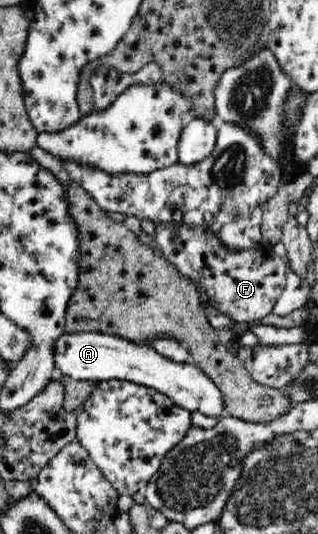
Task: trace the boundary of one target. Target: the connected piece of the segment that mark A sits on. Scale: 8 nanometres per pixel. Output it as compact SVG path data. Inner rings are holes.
M101 332L63 333L53 345L55 380L65 381L65 376L79 381L105 381L116 379L132 381L165 394L177 405L190 412L199 412L209 417L228 415L221 390L215 382L194 363L177 363L161 355L148 343L131 340Z

